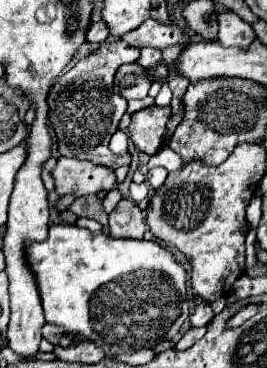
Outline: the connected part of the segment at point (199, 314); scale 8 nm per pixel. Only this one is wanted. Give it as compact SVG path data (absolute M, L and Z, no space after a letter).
M199 303L191 315L191 325L193 327L205 327L213 319L213 311L209 303Z

